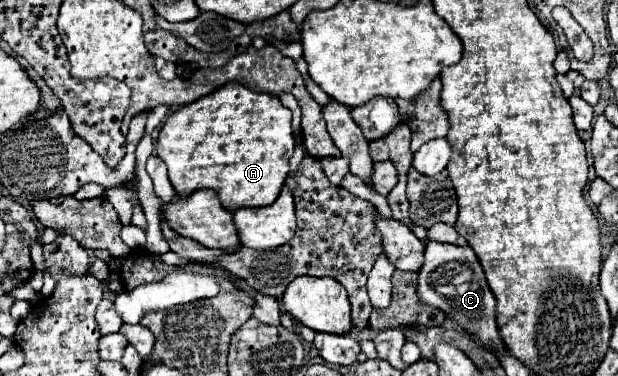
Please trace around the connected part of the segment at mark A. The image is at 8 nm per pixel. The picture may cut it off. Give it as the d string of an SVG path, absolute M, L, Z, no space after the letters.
M225 83L225 87L219 87L217 91L213 91L213 95L205 95L201 97L199 101L193 101L185 107L179 107L175 113L171 113L167 117L167 121L163 123L161 131L159 131L159 137L157 137L157 157L165 161L167 169L169 169L169 179L177 191L177 195L191 195L193 191L199 191L199 189L213 189L221 201L221 205L229 211L237 211L237 209L243 209L243 207L267 207L269 203L273 203L285 183L285 177L289 173L289 159L295 151L295 143L293 143L293 129L291 129L291 111L287 107L281 105L281 101L275 97L275 95L269 95L269 93L255 93L247 87L241 87L239 83Z

